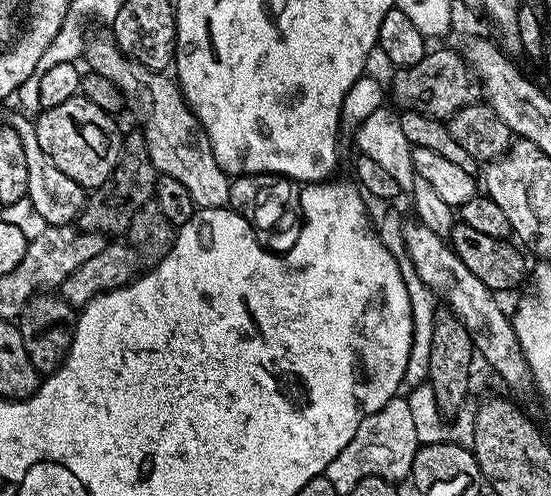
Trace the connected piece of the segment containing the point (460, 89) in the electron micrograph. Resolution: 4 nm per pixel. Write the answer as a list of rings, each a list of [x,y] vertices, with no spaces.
[[[439,48],[428,51],[425,58],[421,58],[421,62],[417,62],[408,68],[398,69],[394,73],[396,76],[392,78],[391,84],[389,80],[389,96],[393,101],[396,109],[404,112],[420,112],[421,115],[431,116],[434,119],[447,121],[453,114],[457,114],[457,110],[461,110],[465,106],[476,103],[480,99],[481,89],[479,81],[475,78],[475,73],[471,70],[471,65],[463,59],[462,51],[454,52],[451,48]]]

